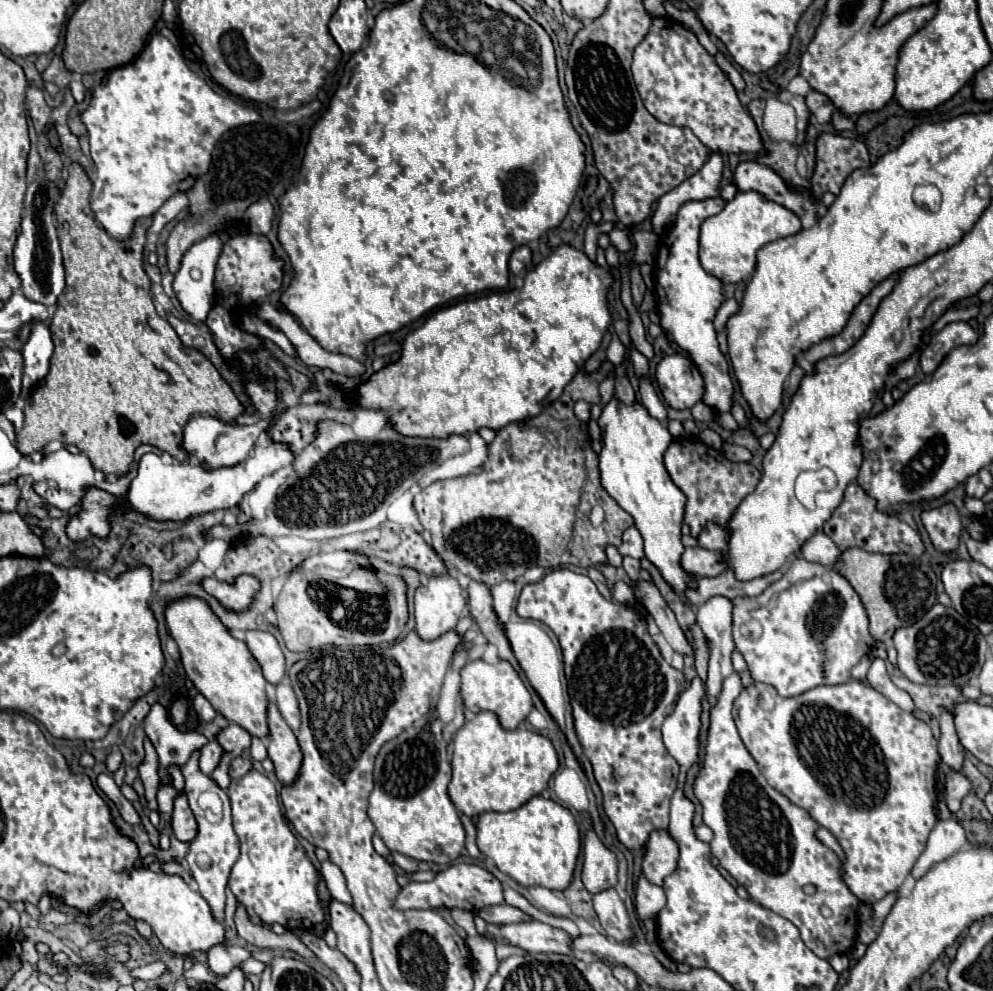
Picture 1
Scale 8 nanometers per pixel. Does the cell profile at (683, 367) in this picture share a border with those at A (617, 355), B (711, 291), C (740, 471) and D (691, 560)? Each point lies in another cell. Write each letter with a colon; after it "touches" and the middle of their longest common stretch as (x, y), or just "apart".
A: apart
B: touches (700, 374)
C: apart
D: apart

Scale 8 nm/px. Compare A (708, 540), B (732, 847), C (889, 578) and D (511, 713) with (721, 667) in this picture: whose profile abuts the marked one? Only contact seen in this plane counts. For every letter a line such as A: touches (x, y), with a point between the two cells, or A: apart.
A: apart
B: touches (720, 690)
C: apart
D: apart

